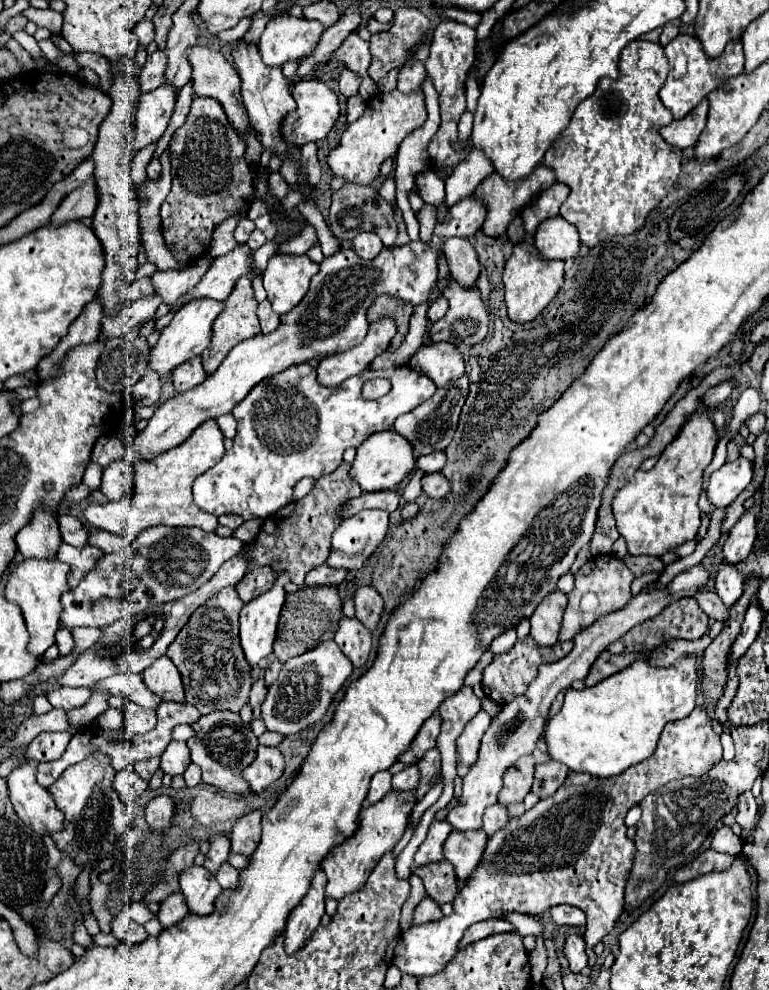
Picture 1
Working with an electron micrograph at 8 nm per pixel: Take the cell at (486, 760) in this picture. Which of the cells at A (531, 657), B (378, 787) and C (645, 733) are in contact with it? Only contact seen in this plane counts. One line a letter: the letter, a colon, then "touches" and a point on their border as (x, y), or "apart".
A: touches (537, 673)
B: apart
C: touches (545, 724)

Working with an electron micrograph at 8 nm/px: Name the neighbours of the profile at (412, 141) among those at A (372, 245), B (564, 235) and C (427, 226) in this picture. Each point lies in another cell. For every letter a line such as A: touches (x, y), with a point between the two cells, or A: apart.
A: apart
B: apart
C: touches (419, 225)

